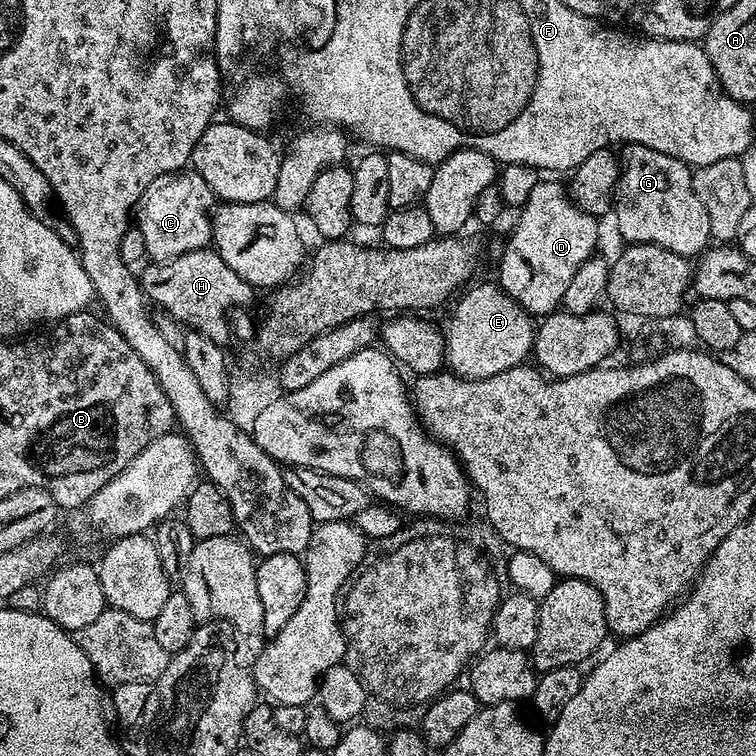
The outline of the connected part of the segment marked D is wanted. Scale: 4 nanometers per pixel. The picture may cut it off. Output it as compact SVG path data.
M542 178L538 186L534 186L530 199L519 209L517 216L520 217L516 220L516 229L513 230L512 237L509 238L508 245L500 256L500 277L498 277L500 287L506 295L514 298L514 302L521 304L536 318L549 316L563 305L566 286L574 282L578 266L582 266L582 262L589 260L597 251L596 243L600 240L601 221L583 212L572 200L567 187L556 180L559 179Z

